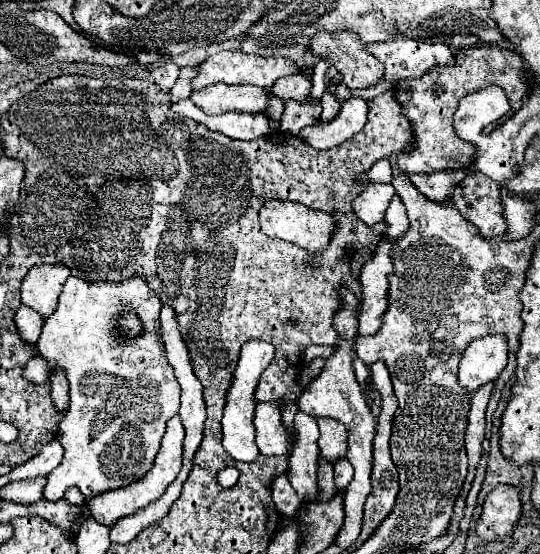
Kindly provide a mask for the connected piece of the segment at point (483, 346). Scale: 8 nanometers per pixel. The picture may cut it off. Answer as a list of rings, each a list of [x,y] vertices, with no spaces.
[[[504,334],[474,340],[462,354],[458,380],[468,390],[478,390],[486,382],[494,382],[508,362],[508,338]]]

